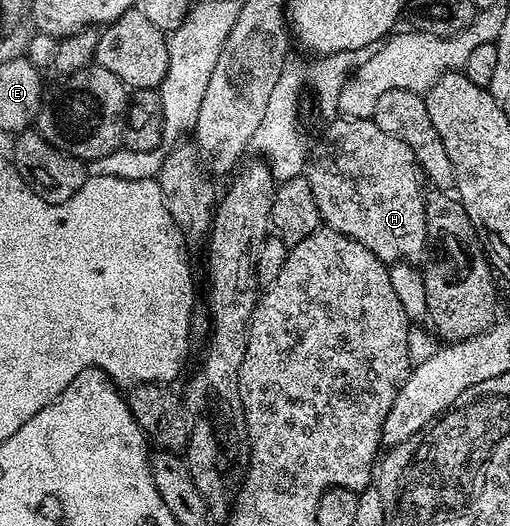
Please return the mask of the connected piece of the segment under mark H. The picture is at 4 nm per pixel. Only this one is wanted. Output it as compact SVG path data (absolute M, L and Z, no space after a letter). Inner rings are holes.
M335 116L328 122L331 123L328 124L327 131L324 132L323 139L319 142L319 147L316 150L314 147L313 153L310 155L305 167L305 177L309 180L309 188L313 188L313 200L317 200L317 208L319 209L322 225L328 230L336 230L353 240L357 240L361 244L365 244L365 248L369 248L369 252L373 252L382 262L388 264L404 260L416 260L415 258L421 257L423 249L429 246L427 221L425 220L425 182L421 177L421 171L417 160L413 156L413 152L401 140L389 136L389 132L383 132L381 128L377 128L377 124L371 118L344 118L342 116Z

